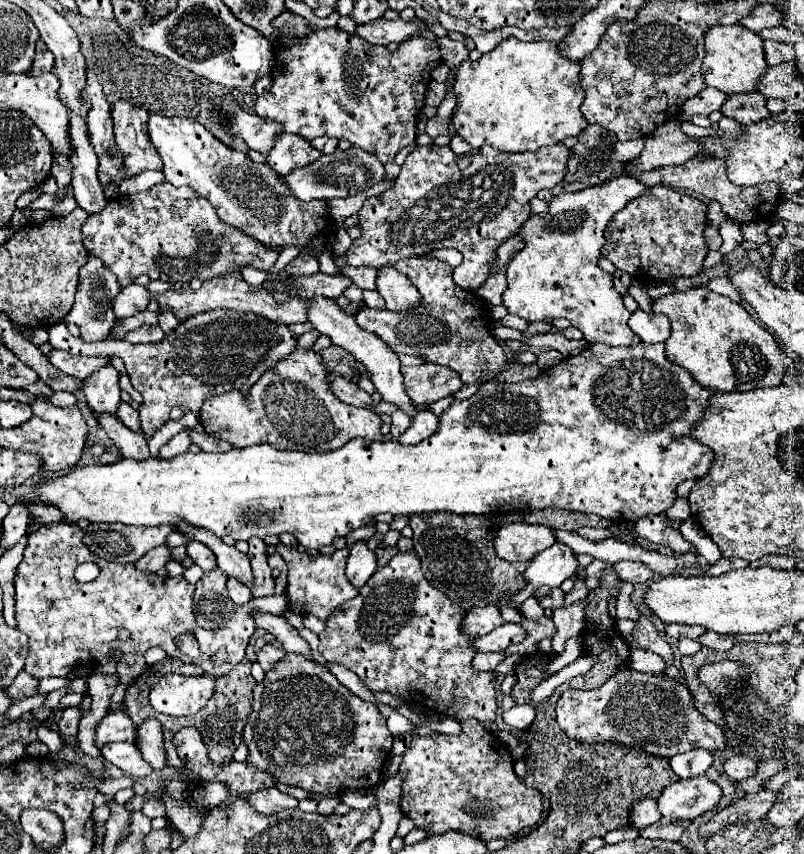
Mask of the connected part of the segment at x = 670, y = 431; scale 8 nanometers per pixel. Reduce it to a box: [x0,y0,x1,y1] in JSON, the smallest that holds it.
[36,344,714,550]

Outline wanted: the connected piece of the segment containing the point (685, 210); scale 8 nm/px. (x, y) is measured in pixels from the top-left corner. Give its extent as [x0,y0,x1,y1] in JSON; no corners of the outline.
[602,184,708,282]

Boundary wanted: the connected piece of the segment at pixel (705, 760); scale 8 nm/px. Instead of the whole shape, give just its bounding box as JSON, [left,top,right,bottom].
[670,750,712,778]

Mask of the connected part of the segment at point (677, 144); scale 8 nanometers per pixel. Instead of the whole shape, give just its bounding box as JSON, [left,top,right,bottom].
[630,118,698,172]

